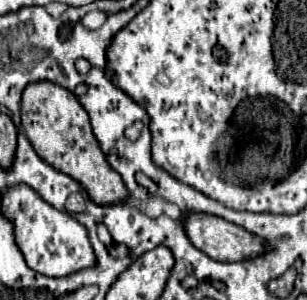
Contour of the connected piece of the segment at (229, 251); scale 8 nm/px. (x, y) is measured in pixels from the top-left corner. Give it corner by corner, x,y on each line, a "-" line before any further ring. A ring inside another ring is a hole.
189,213
185,219
189,241
215,261
241,261
263,253
263,241
243,227
207,213

